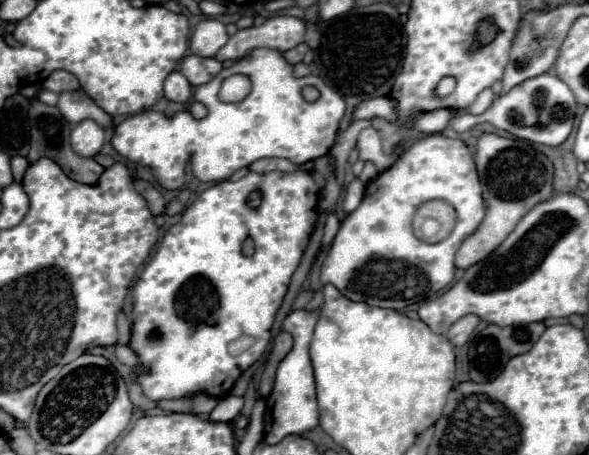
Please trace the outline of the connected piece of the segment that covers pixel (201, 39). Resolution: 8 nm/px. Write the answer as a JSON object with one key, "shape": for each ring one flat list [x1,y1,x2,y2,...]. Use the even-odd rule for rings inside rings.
{"shape":[[203,19,191,35,191,51,199,57,215,57,215,53,227,43,229,35,225,25,217,19]]}

